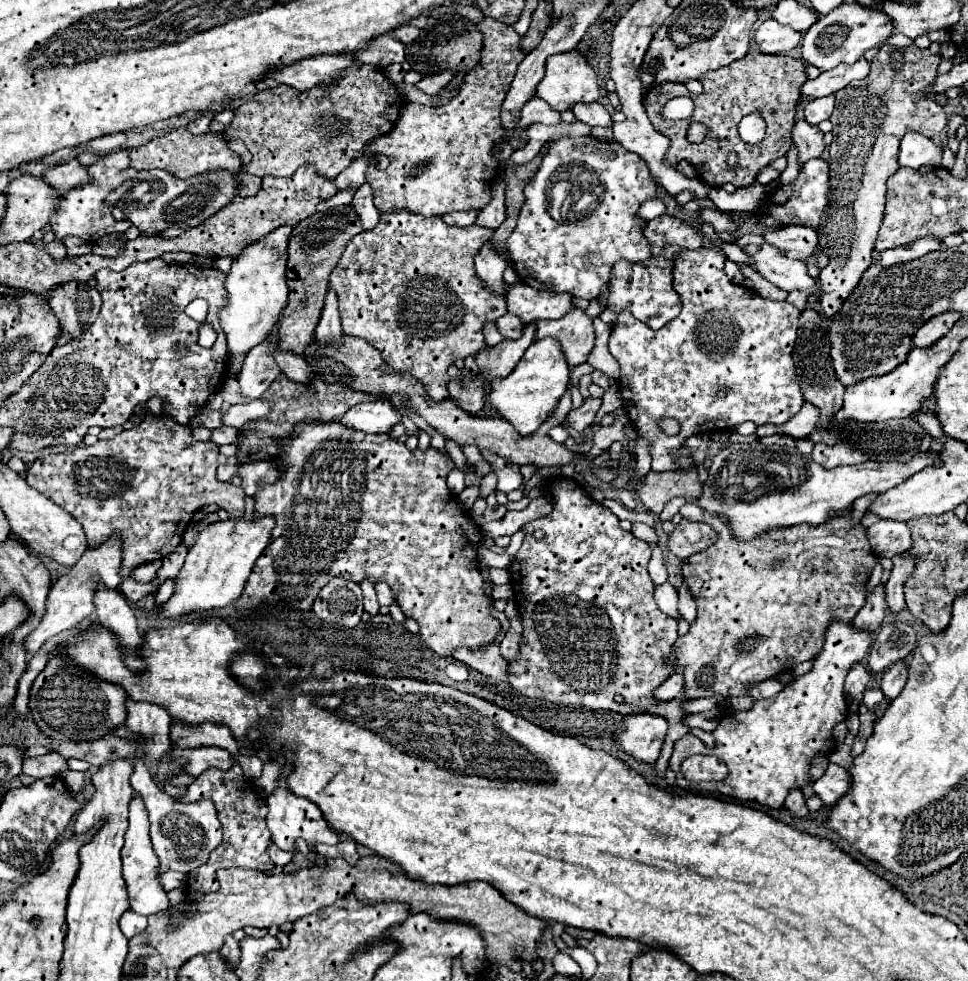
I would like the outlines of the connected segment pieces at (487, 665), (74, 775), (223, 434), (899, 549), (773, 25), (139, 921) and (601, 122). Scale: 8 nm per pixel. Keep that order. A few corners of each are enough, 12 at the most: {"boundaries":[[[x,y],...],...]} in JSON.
{"boundaries":[[[493,641],[479,649],[459,647],[455,661],[507,681],[507,659]],[[67,771],[61,775],[69,791],[83,789],[85,773]],[[219,427],[211,439],[219,447],[237,439],[237,429]],[[881,519],[867,529],[877,557],[911,549],[907,523]],[[767,19],[755,31],[763,53],[785,55],[803,33]],[[125,911],[121,923],[127,939],[145,931],[147,917]],[[575,103],[571,111],[591,127],[611,127],[601,103]]]}

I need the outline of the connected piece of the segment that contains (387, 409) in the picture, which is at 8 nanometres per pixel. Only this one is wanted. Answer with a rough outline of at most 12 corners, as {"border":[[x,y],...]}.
{"border":[[389,399],[351,407],[341,423],[363,433],[387,433],[401,423]]}

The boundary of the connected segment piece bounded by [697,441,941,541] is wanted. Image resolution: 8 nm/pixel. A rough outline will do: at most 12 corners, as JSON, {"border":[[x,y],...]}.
{"border":[[733,443],[697,503],[747,541],[821,525],[923,467],[825,469],[797,449]]}

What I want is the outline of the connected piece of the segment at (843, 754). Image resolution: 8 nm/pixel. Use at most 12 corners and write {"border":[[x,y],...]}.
{"border":[[839,744],[829,761],[847,770],[853,761],[851,747]]}

